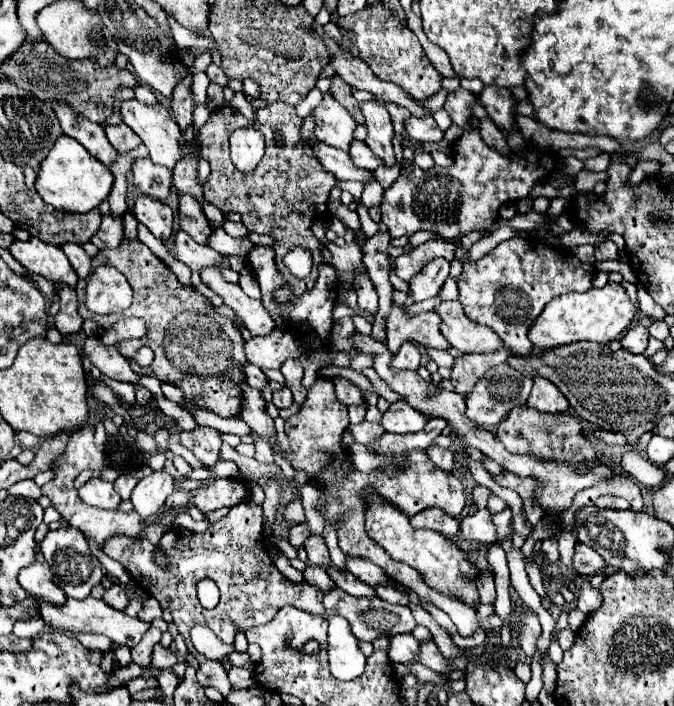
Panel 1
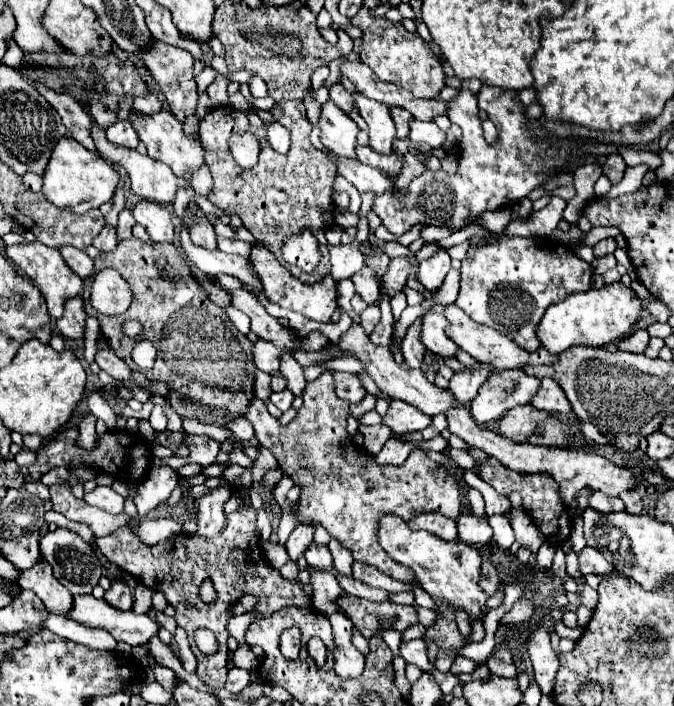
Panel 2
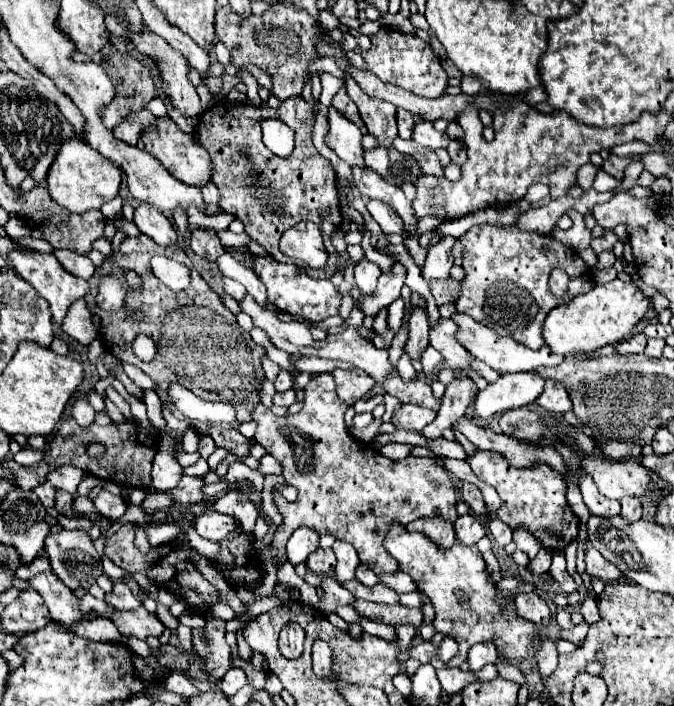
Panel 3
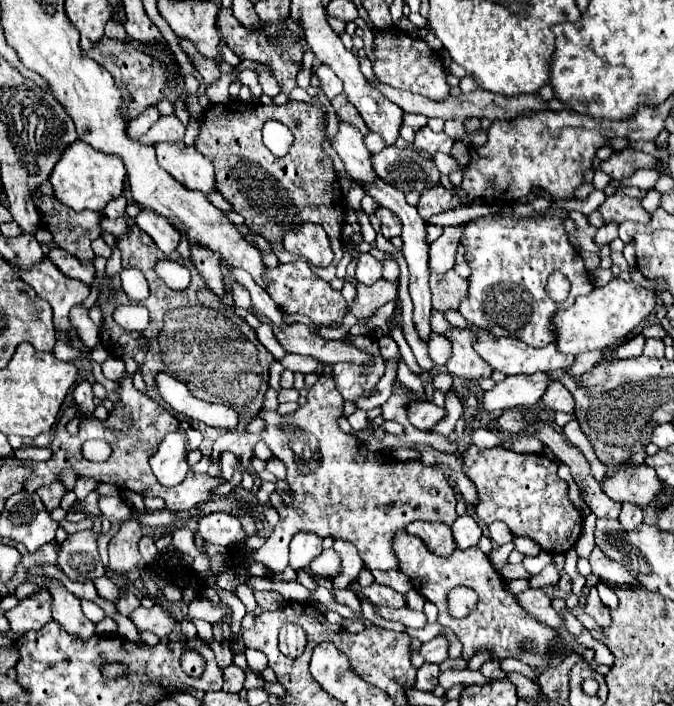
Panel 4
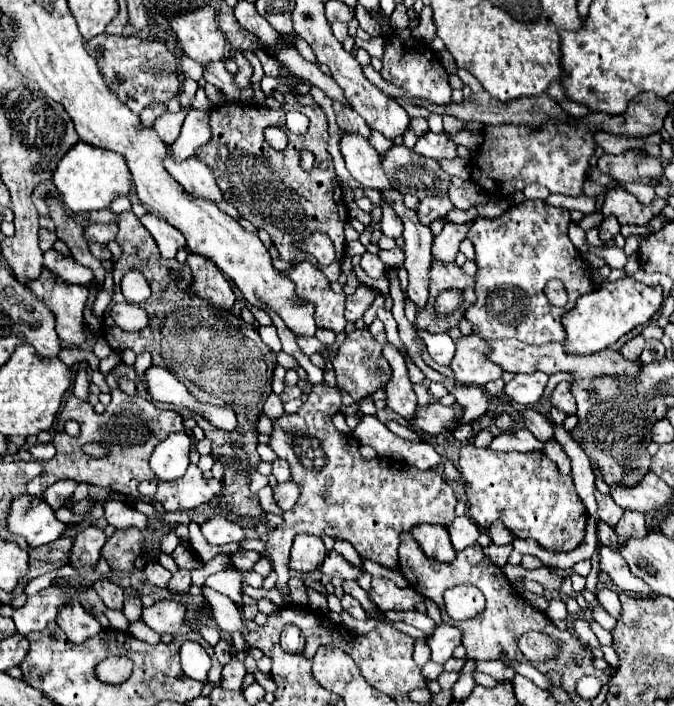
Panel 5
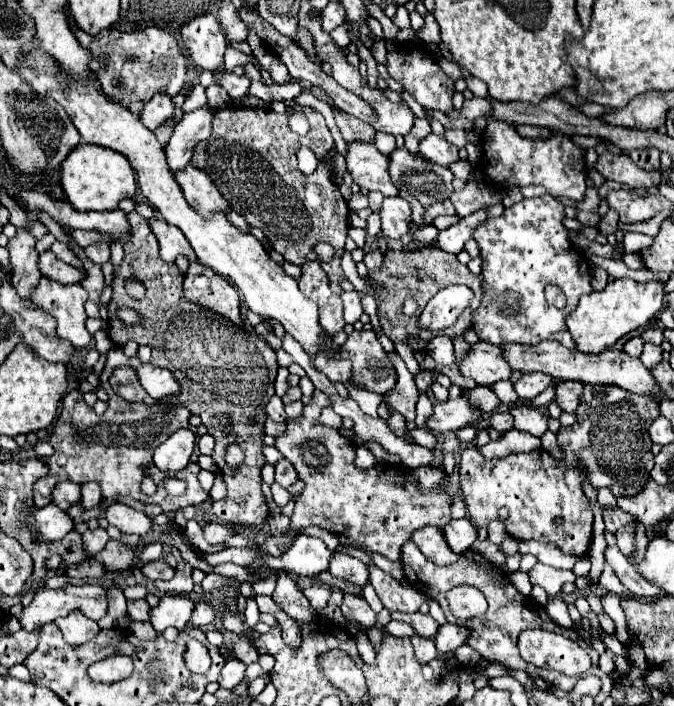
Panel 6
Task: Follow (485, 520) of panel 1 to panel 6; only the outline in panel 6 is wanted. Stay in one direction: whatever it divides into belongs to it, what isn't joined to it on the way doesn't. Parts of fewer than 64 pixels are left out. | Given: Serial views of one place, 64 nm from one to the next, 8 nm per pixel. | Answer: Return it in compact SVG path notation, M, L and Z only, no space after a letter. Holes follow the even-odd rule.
M468 518L452 520L442 530L444 530L444 538L446 538L450 550L456 554L466 552L472 546L472 542L476 540L476 526Z

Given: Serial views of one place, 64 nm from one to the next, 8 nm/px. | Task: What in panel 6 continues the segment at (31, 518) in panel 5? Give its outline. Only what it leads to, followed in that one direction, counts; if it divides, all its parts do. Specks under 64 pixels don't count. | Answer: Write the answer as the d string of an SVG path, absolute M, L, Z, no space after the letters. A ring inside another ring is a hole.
M48 504L36 510L34 526L40 532L38 536L44 536L44 540L58 540L64 538L74 528L74 520L70 518L68 512L60 512L56 504Z

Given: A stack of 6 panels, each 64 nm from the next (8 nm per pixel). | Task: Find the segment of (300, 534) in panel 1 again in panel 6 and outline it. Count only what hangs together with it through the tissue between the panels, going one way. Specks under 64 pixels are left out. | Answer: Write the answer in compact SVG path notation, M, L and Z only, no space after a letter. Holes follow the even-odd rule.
M302 534L296 538L296 542L290 546L286 554L278 558L262 556L262 568L286 570L288 574L296 574L296 576L318 576L320 572L328 570L330 558L332 552L326 548L326 544L320 538Z

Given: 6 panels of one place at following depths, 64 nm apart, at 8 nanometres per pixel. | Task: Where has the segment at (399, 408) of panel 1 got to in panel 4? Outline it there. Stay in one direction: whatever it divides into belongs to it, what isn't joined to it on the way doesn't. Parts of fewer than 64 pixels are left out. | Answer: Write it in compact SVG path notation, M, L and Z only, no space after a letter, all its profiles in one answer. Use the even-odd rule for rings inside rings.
M412 402L408 408L410 422L424 432L432 432L432 428L446 416L446 408L436 406L434 402Z

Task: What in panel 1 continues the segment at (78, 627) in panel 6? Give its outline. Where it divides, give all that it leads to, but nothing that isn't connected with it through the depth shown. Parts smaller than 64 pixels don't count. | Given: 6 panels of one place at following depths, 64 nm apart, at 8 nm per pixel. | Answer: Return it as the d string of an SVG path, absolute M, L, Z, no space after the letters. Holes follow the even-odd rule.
M36 552L36 562L30 564L28 568L20 570L18 576L20 586L36 596L38 600L44 600L48 604L64 604L66 596L60 592L60 586L52 580L52 572L48 568L48 562L40 552Z

